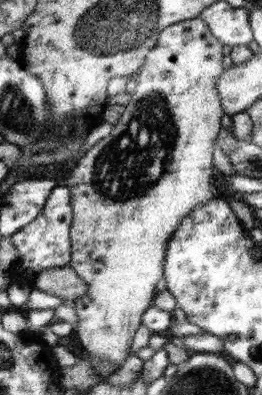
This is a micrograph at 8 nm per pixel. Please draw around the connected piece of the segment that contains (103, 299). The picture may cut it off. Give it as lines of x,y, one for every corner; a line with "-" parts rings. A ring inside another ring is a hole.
193,18
185,20
175,25
165,28
160,33
159,42
148,52
147,59
143,67
133,78
137,80
137,87
132,92
133,97
125,106
123,116
115,124
110,135
103,137
91,146
91,149
77,162
77,165
71,169
69,175
63,177
67,189
72,190
72,209
74,218
71,225
72,240
72,259
71,267
77,272
77,275
88,285
85,295
74,299
75,313
77,314
77,323
75,333
83,346
83,349
89,354
89,360
107,361
113,365
113,371
116,371
129,357
131,343
135,337
137,329
143,320
143,315
155,304
157,290
155,285
164,277
164,261
167,255
168,243
172,239
173,232
184,223
186,217
191,214
196,207
207,203
215,198
215,185
213,185
213,141
219,135
221,130
221,109
220,92
217,89
217,80
226,70
223,67
223,43
217,39
217,36
209,29
208,22
203,18

